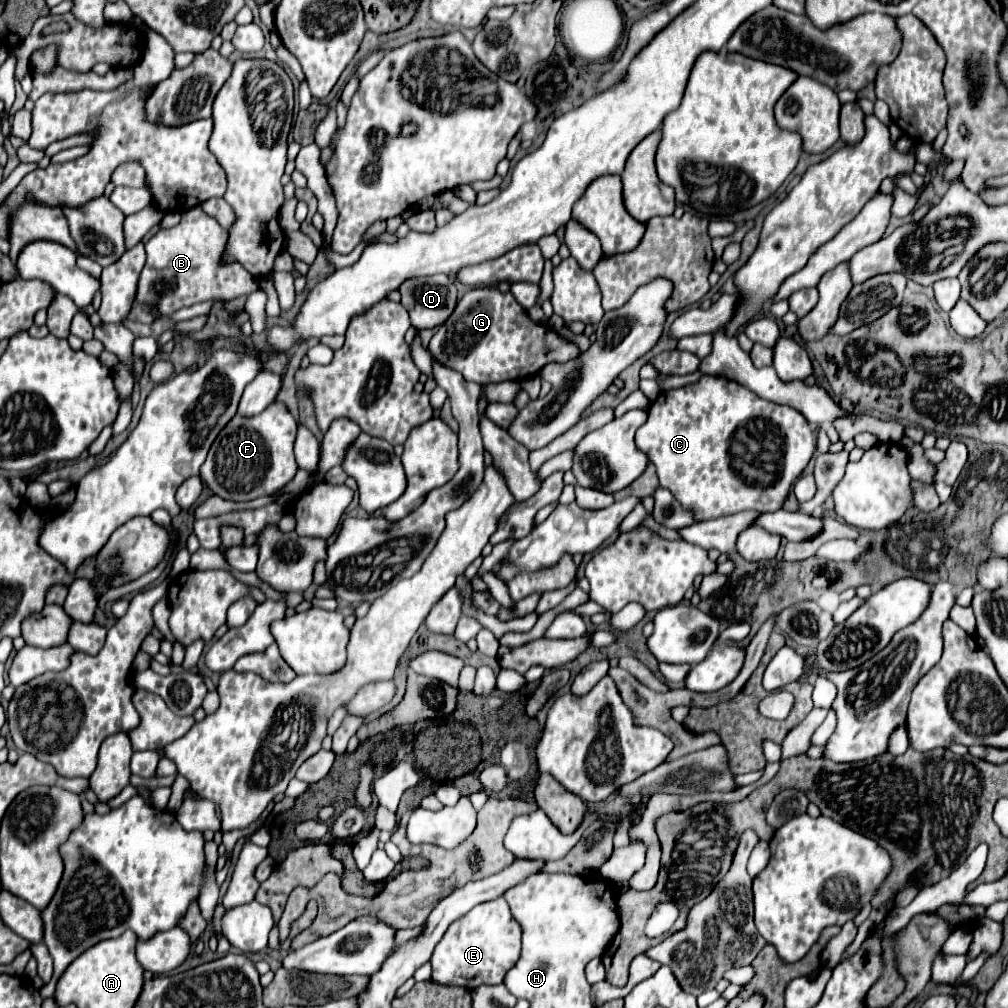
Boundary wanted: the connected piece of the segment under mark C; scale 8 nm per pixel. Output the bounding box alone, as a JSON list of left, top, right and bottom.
[636,374,816,522]

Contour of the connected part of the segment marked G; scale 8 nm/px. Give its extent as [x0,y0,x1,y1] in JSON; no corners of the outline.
[430,286,580,384]

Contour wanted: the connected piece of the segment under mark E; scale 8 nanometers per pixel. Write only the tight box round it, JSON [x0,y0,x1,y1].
[430,898,522,988]

